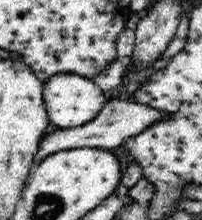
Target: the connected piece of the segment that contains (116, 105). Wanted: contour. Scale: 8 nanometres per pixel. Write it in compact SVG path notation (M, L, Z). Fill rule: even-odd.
M112 98L105 105L103 110L92 120L83 126L74 128L51 128L48 130L42 140L40 146L34 154L34 166L38 166L47 156L60 152L61 150L80 149L80 148L102 148L112 149L116 146L124 145L128 138L144 132L148 127L152 127L155 123L165 118L165 114L155 110L148 105L134 103L128 100L118 100Z

